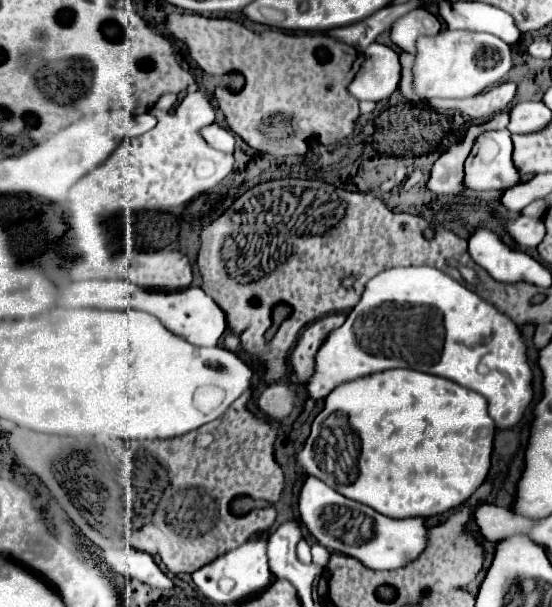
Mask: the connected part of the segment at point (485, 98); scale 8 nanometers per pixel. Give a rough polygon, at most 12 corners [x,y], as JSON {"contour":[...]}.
{"contour":[[501,83],[469,99],[443,101],[473,119],[491,119],[515,97],[515,83]]}

